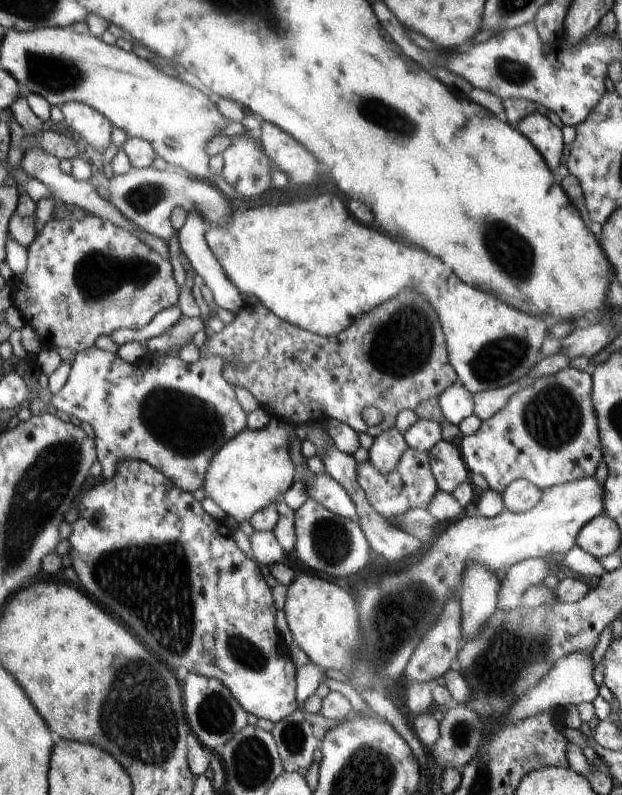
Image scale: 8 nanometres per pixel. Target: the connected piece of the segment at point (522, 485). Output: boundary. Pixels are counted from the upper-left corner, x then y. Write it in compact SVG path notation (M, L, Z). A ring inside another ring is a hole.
M516 480L500 494L502 502L509 512L526 513L540 503L543 492L528 480Z

